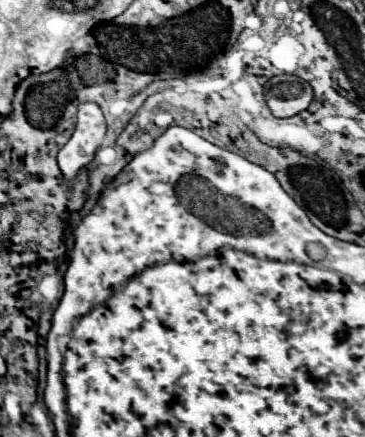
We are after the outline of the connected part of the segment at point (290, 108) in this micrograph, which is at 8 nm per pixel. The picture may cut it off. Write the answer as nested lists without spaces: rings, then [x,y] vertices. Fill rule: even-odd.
[[[281,74],[267,82],[265,98],[273,116],[291,118],[309,108],[313,100],[313,88],[301,78]]]

